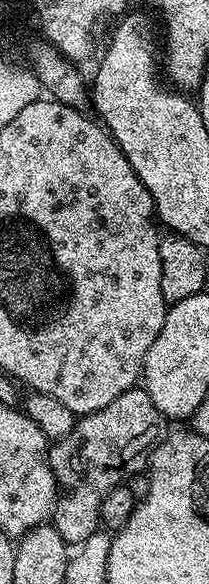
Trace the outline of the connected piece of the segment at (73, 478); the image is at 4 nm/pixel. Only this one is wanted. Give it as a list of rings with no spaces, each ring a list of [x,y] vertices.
[[[134,386],[119,394],[111,406],[80,417],[71,434],[50,447],[49,465],[59,493],[51,522],[66,544],[79,545],[99,531],[103,498],[113,488],[122,487],[128,476],[146,471],[151,453],[163,439],[161,427],[166,424],[144,387]]]

